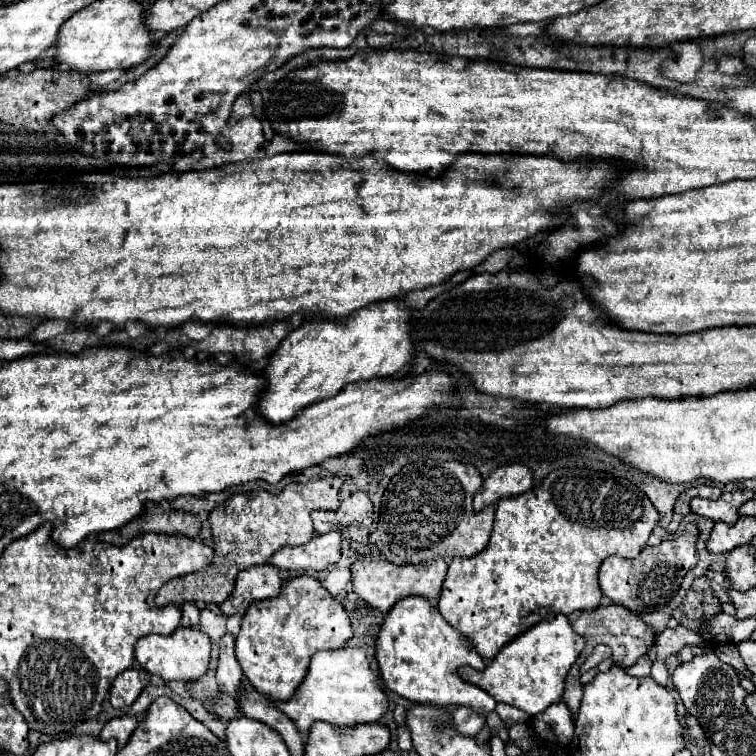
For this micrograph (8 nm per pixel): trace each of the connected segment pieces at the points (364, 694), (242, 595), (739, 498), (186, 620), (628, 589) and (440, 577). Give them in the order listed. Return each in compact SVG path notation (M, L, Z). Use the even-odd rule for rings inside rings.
M341 648L329 652L317 652L311 658L307 676L287 702L275 702L301 732L307 732L313 722L327 722L339 728L353 728L359 724L379 722L387 712L387 696L381 686L375 684L377 674L371 670L369 660L361 648Z
M271 564L253 566L243 570L235 578L235 588L225 602L219 604L219 610L225 616L245 614L249 604L265 598L275 598L283 586L279 570Z
M737 490L737 492L723 492L719 500L705 500L705 498L693 498L691 500L691 510L699 516L711 518L711 520L723 520L727 524L737 522L737 510L741 504L753 498L751 490Z
M193 602L183 604L181 612L183 612L181 626L189 626L189 628L197 628L199 626L199 608Z
M687 524L679 538L661 542L659 546L645 546L635 560L609 556L599 568L599 586L603 596L607 596L615 604L627 606L635 614L655 614L655 610L665 610L669 602L677 596L683 576L699 560L695 550L697 534L697 526Z
M361 558L353 562L353 588L355 592L371 606L379 608L383 614L391 610L391 606L401 600L403 596L423 596L429 602L437 602L441 594L441 584L447 574L447 562L443 558L435 558L431 562L423 564L391 564L387 560L373 560L373 558Z

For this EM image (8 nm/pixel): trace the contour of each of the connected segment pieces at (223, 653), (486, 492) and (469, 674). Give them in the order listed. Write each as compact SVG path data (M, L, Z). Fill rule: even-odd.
M225 634L219 642L219 666L217 666L217 682L223 694L239 696L241 682L241 666L235 660L235 636Z
M507 464L491 472L491 476L483 482L479 492L475 494L473 508L479 512L487 504L497 504L503 498L517 496L527 492L533 486L533 474L523 464Z
M547 614L537 626L511 640L483 672L477 672L471 666L461 666L457 674L463 680L483 688L497 702L505 702L535 716L561 700L565 676L583 648L585 642L571 630L567 616Z

